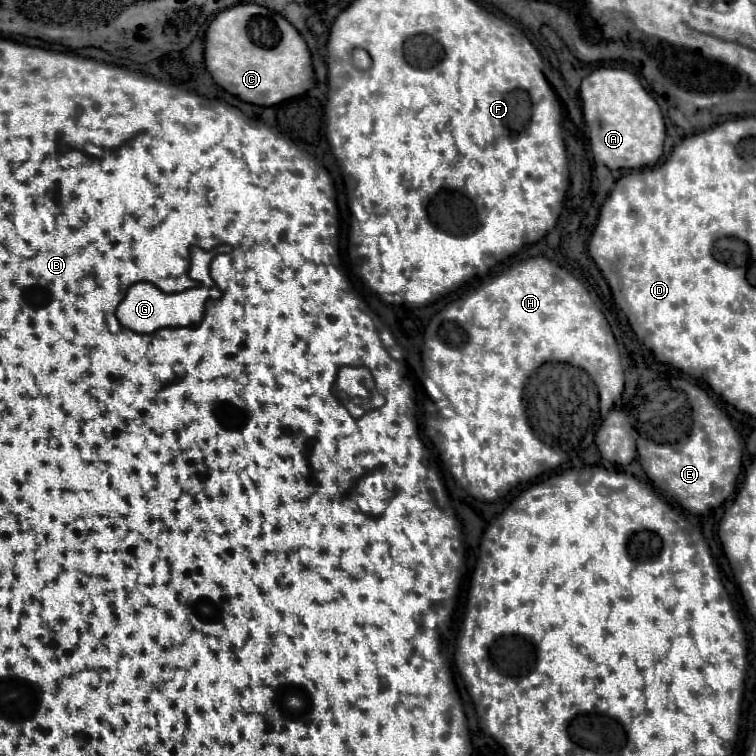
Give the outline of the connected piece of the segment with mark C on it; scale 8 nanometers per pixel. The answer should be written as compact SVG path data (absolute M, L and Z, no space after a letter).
M236 4L214 16L206 30L204 60L218 86L256 106L276 106L314 86L312 58L304 38L286 18L258 4Z

